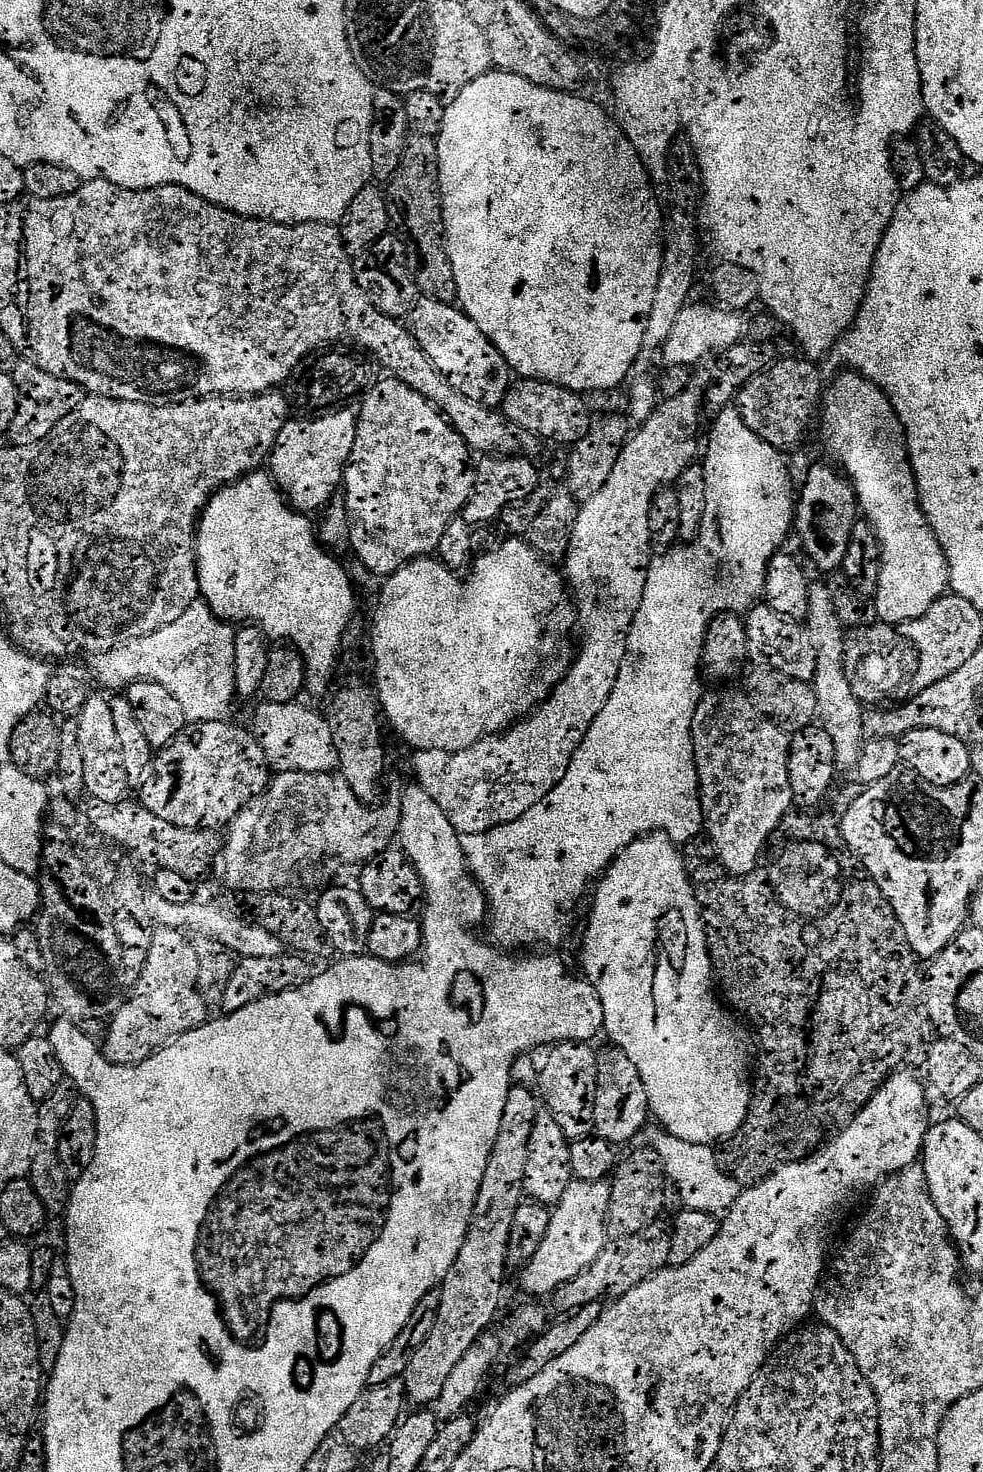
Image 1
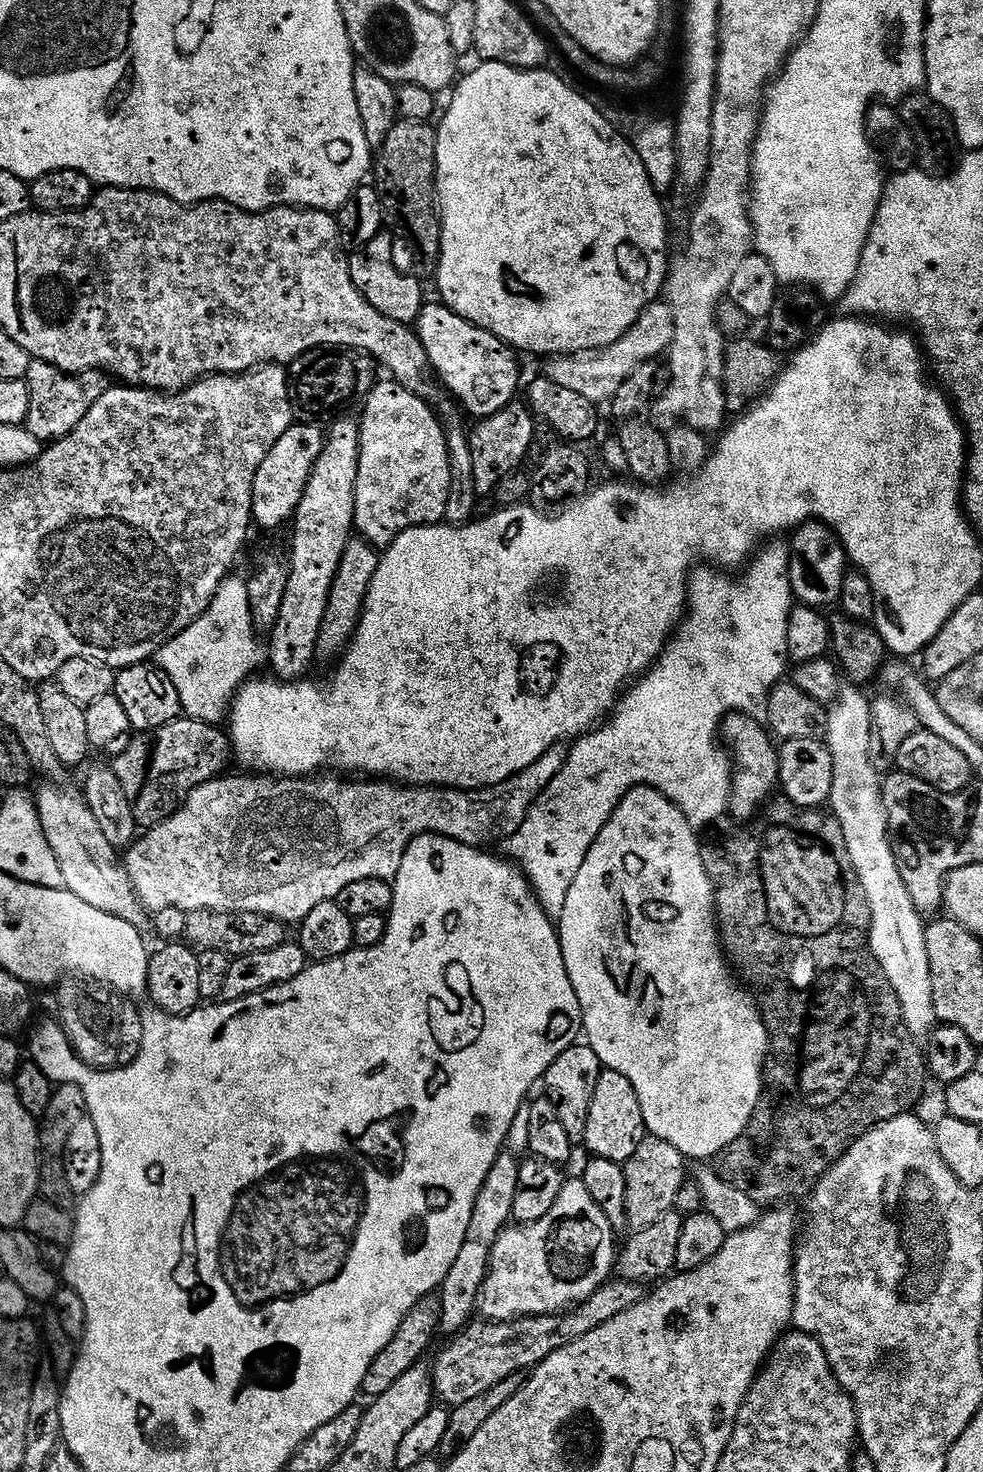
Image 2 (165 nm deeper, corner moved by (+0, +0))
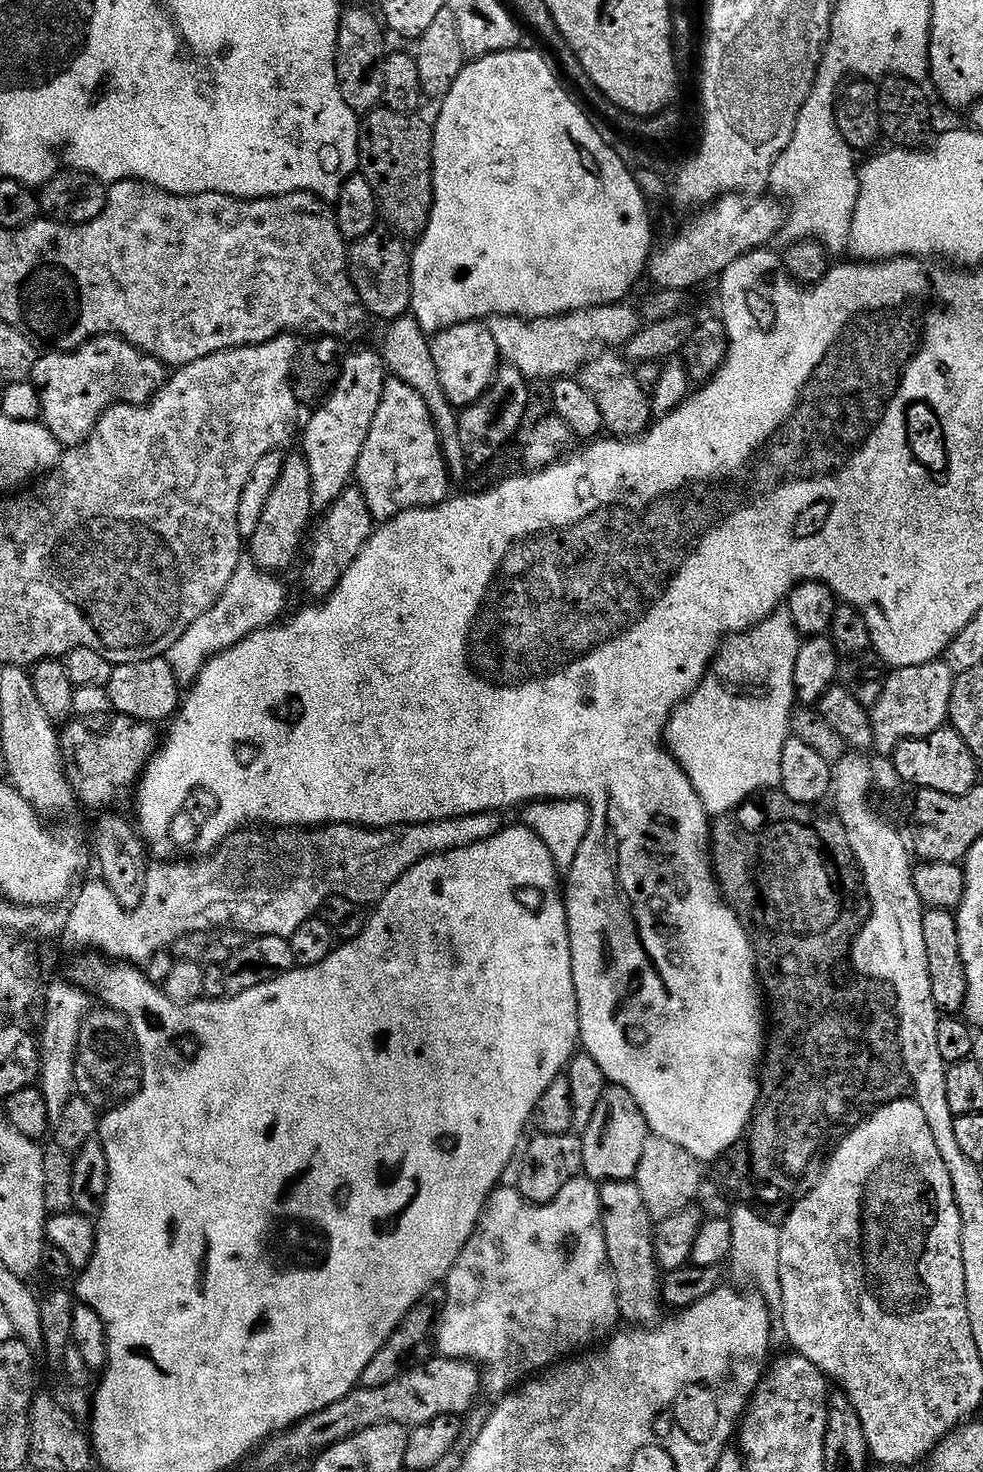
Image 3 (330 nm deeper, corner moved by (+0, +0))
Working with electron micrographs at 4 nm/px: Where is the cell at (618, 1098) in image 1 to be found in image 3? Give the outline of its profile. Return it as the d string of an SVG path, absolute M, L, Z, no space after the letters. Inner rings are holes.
M615 1086L605 1087L602 1098L592 1115L590 1133L600 1144L584 1145L584 1166L583 1175L589 1180L603 1182L606 1180L632 1180L638 1170L638 1162L642 1162L642 1150L646 1150L646 1142L650 1138L650 1129L648 1119L644 1117L642 1110L630 1090L626 1088L617 1088Z

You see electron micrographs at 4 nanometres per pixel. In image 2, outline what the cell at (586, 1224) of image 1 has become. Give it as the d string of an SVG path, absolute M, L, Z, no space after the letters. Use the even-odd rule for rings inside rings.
M569 1179L550 1214L532 1224L513 1223L496 1239L488 1277L480 1291L479 1315L484 1320L517 1320L523 1316L550 1316L581 1304L609 1280L617 1267L618 1240L616 1244L612 1236L615 1236L614 1229L598 1202L590 1198L583 1179Z

